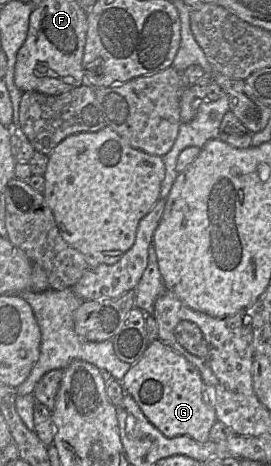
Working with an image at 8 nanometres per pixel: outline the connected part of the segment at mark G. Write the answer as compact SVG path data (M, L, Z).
M156 339L148 345L144 354L135 364L131 364L121 384L125 392L133 397L145 417L166 437L186 435L195 441L205 443L210 440L210 430L217 421L215 407L209 404L207 387L198 369L183 355Z

